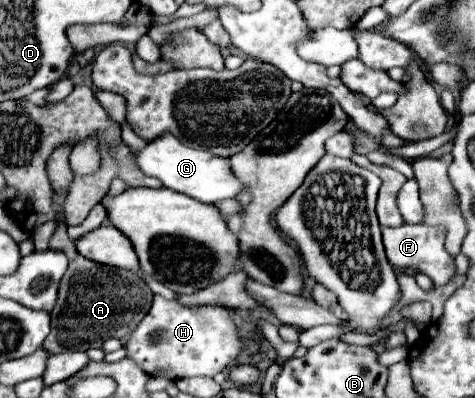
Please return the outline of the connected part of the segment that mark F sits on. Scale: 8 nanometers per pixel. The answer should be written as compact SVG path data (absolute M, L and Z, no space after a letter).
M402 224L396 228L382 228L382 238L384 238L386 256L390 264L396 268L414 268L418 272L424 272L426 276L432 278L434 286L444 286L456 274L454 260L450 260L442 244L442 228L426 228L424 224L416 226Z

